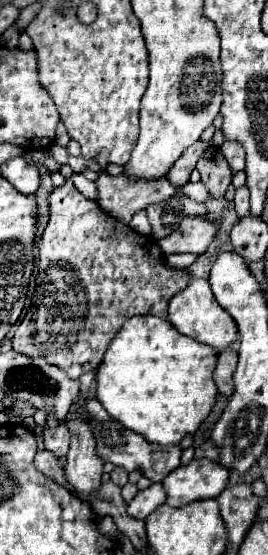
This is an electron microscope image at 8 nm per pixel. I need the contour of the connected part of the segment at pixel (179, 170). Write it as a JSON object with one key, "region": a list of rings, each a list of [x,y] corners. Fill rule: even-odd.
{"region":[[[198,139],[194,145],[190,145],[182,157],[170,167],[168,171],[168,181],[174,185],[174,187],[184,187],[188,181],[190,181],[190,173],[194,171],[198,159],[202,157],[202,153],[210,147],[208,141],[202,141]]]}

